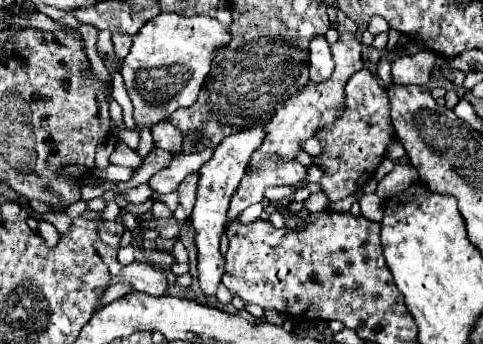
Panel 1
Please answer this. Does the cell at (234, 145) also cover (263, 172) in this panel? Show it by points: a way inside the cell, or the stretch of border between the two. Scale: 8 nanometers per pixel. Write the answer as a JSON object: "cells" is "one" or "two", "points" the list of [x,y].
{"cells":"two","points":[[229,222],[227,210],[232,200],[232,195],[234,195],[234,191],[238,188],[242,177],[246,174],[248,165],[251,164]]}

